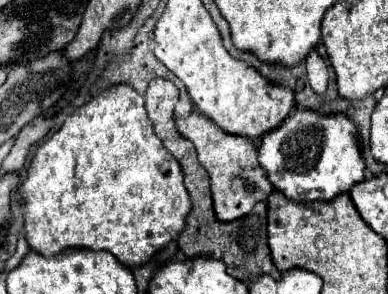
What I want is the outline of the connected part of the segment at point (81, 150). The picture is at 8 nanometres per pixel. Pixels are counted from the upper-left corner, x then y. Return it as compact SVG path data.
M118 83L84 103L64 125L46 139L34 153L28 175L18 187L24 213L24 229L28 245L44 257L62 253L68 247L110 251L126 267L146 263L158 249L184 229L184 217L192 203L182 183L182 169L176 157L168 153L160 137L152 129L144 97L128 83Z

